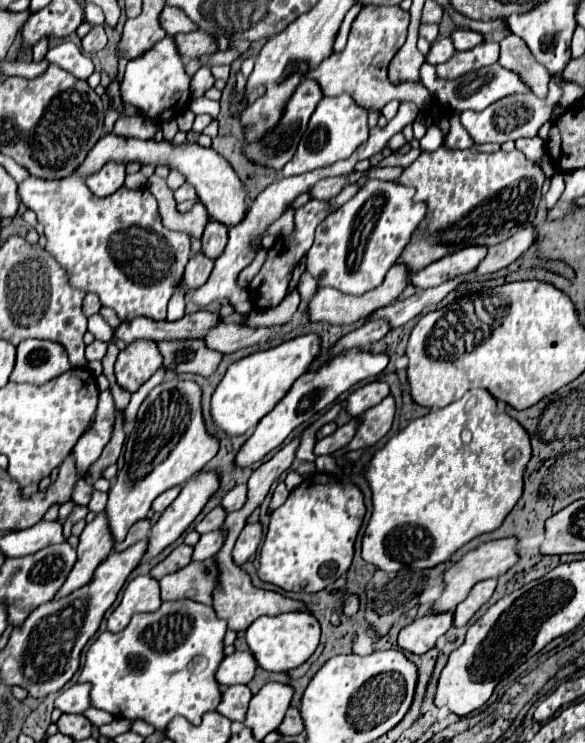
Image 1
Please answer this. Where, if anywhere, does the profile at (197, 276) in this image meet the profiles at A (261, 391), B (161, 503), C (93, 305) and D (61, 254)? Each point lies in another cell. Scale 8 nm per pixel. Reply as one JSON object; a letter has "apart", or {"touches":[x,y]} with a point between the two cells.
{"A":"apart","B":"apart","C":"apart","D":{"touches":[184,268]}}

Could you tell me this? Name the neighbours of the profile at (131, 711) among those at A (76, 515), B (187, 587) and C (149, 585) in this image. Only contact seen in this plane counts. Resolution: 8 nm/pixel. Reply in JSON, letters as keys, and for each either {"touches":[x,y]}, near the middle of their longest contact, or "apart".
{"A":"apart","B":{"touches":[187,599]},"C":{"touches":[132,616]}}

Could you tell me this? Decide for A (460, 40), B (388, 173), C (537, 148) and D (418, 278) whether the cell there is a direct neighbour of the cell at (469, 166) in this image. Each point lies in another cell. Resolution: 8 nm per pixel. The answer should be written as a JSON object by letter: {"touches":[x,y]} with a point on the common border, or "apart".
{"A":"apart","B":{"touches":[399,175]},"C":{"touches":[525,156]},"D":{"touches":[447,254]}}

